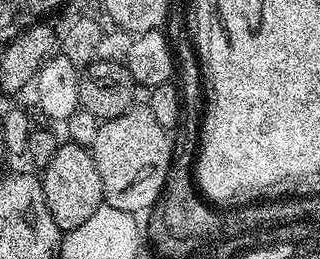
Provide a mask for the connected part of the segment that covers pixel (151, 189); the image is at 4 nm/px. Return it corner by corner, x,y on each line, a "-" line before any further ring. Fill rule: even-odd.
133,106
119,117
101,121
96,142
92,145
93,152
97,183
105,204
135,214
153,208
170,169
172,136
156,122
149,107

